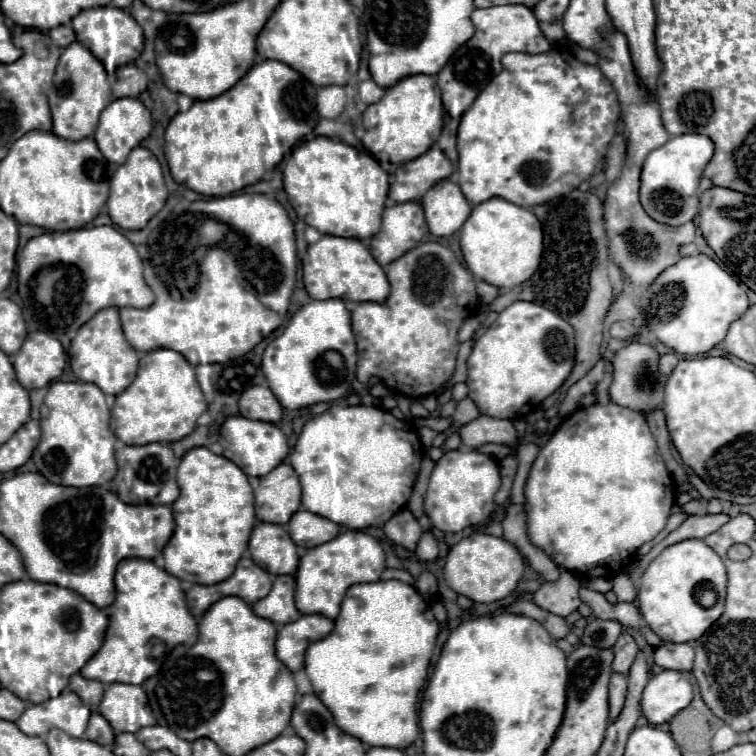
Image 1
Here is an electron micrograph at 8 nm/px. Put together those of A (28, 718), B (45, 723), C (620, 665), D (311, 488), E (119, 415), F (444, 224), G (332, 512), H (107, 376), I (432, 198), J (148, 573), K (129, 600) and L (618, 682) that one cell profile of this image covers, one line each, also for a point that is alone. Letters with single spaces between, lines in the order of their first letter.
A B
C
D G
E
F I
H
J K
L

